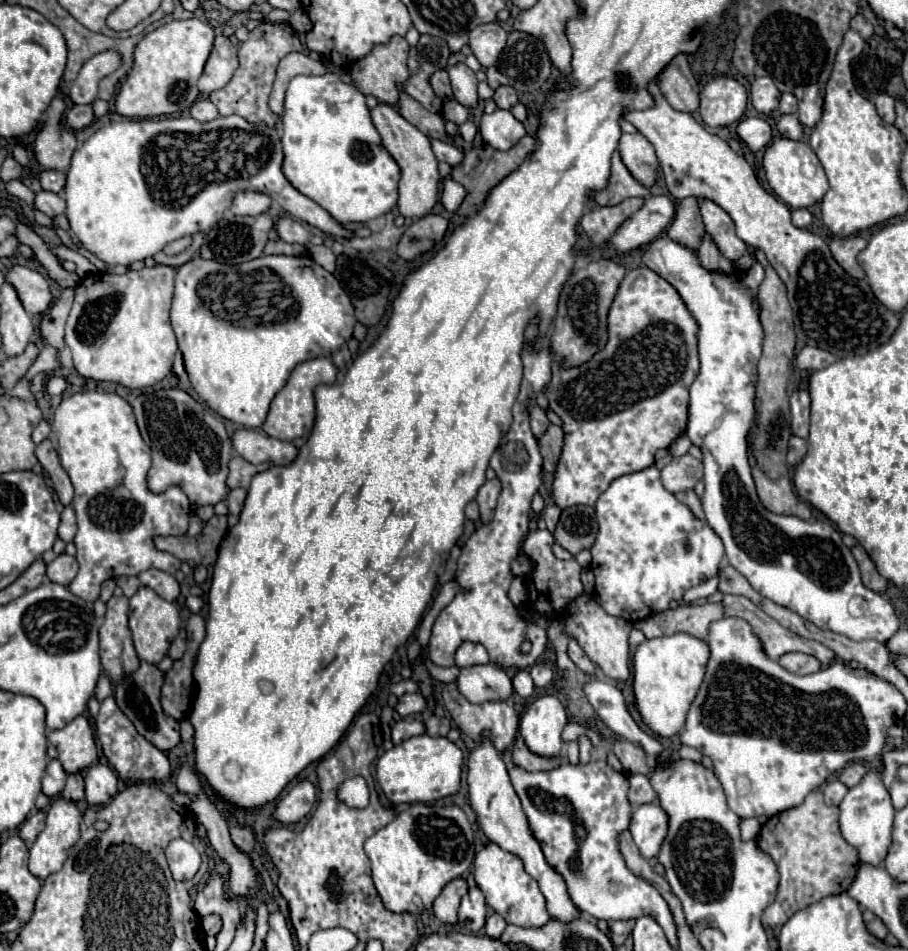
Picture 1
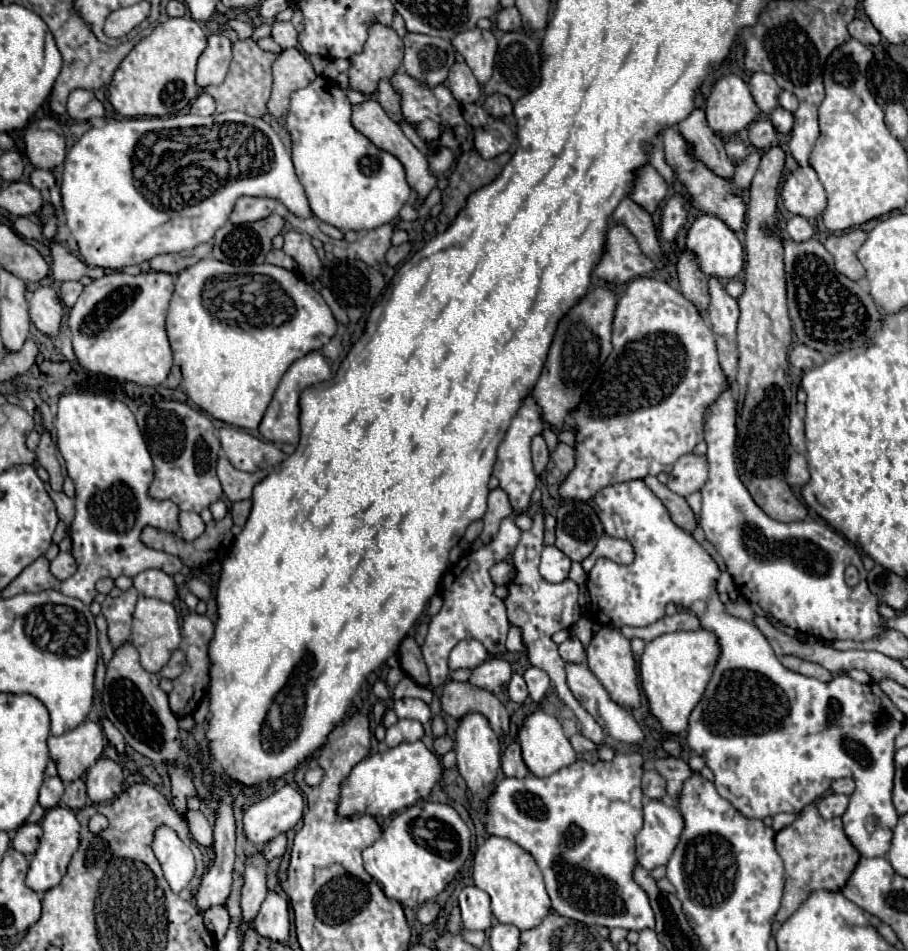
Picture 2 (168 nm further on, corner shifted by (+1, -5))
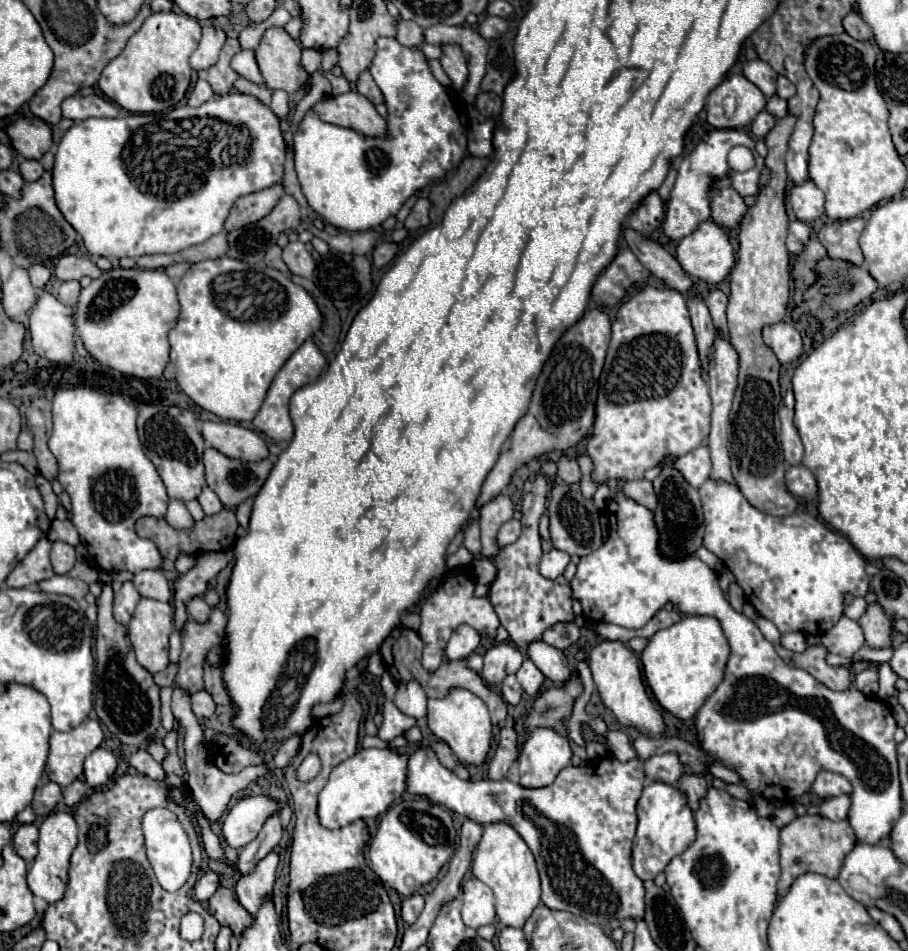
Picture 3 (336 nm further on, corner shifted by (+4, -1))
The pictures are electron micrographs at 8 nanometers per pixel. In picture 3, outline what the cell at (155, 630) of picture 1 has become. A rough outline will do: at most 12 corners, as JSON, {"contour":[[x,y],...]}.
{"contour":[[142,598],[128,624],[140,666],[168,660],[172,606]]}

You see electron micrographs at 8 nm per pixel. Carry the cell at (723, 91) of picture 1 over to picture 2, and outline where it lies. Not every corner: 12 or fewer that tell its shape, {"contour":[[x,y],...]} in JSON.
{"contour":[[715,82],[705,114],[715,132],[735,134],[757,118],[749,86]]}

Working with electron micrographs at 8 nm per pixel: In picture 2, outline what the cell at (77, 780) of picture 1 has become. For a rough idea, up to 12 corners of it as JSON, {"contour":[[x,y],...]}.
{"contour":[[83,780],[65,788],[61,804],[79,810],[87,804]]}

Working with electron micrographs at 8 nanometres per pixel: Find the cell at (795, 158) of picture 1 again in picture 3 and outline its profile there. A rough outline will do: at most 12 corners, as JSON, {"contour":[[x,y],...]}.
{"contour":[[810,178],[790,188],[796,218],[824,214],[824,192]]}

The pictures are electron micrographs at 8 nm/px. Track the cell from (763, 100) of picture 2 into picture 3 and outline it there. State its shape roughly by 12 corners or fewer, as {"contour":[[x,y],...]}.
{"contour":[[758,58],[744,64],[744,76],[766,98],[776,94],[778,74]]}

